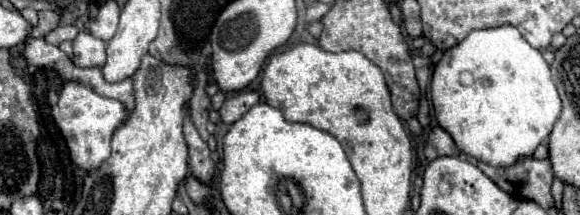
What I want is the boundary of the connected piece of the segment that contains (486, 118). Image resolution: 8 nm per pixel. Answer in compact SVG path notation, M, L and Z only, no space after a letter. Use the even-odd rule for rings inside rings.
M511 25L471 31L457 47L445 51L433 71L431 101L437 123L453 137L459 151L499 167L533 155L561 113L549 69L549 48L537 51Z

